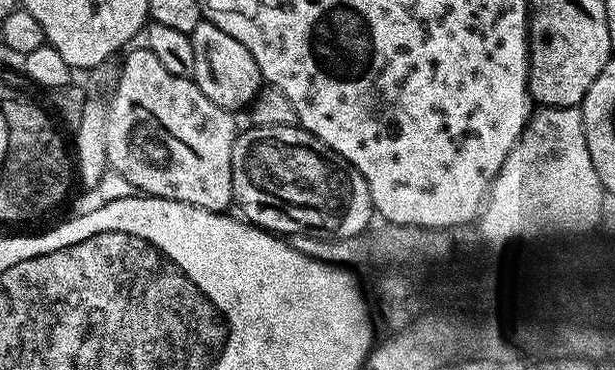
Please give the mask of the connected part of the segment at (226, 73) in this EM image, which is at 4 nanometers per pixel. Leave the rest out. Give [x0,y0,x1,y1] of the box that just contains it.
[191,19,264,111]

